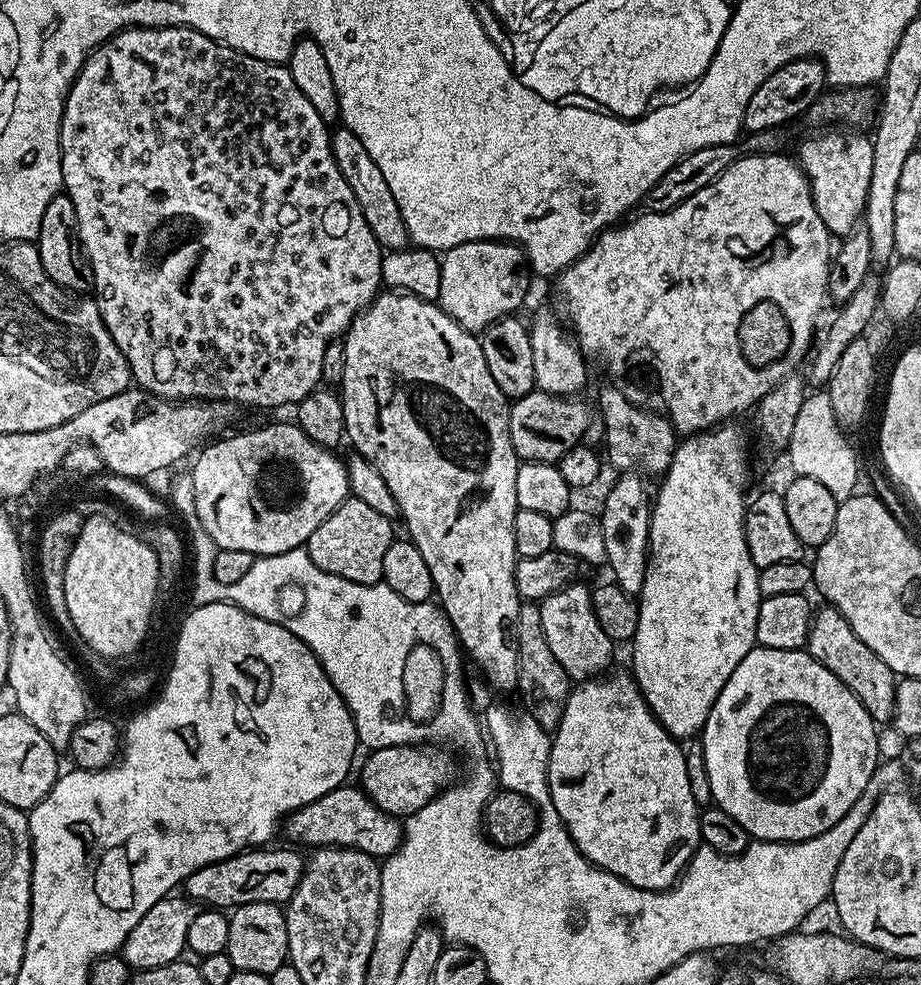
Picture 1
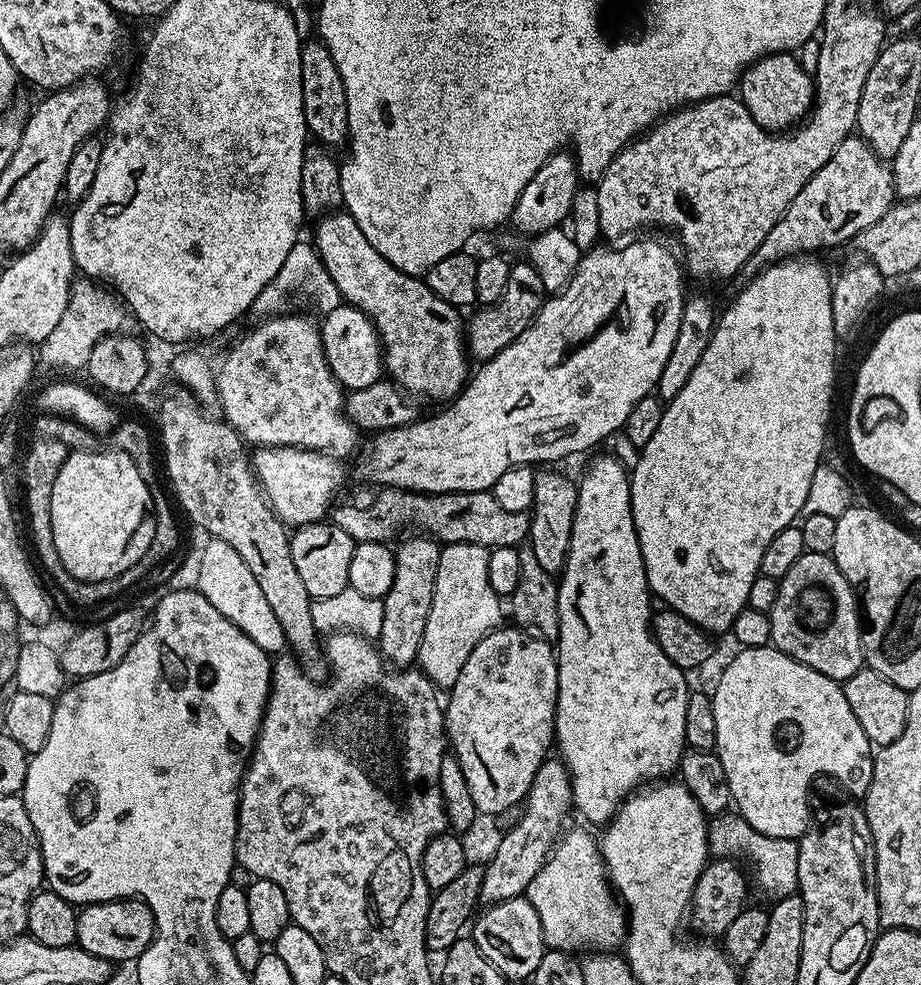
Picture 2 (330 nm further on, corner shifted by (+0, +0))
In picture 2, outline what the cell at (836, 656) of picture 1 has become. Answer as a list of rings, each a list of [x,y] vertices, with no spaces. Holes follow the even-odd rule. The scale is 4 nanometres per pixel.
[[[804,551],[802,558],[798,558],[798,562],[794,562],[789,572],[778,581],[778,598],[774,598],[770,615],[771,647],[810,666],[810,670],[818,670],[818,674],[826,674],[826,678],[843,682],[858,674],[860,668],[865,667],[862,612],[858,607],[858,596],[842,574],[842,570],[838,570],[835,560],[829,553]]]

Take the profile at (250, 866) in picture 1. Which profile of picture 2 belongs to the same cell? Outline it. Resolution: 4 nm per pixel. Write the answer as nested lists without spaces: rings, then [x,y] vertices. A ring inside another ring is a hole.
[[[135,898],[85,904],[79,909],[76,921],[78,922],[76,944],[79,948],[98,958],[106,958],[113,962],[139,960],[140,955],[146,951],[153,936],[156,935],[156,923],[150,906]]]

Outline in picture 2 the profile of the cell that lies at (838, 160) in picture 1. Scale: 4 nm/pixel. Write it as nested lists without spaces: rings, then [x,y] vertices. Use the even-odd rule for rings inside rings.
[[[776,52],[772,56],[764,56],[756,63],[748,65],[744,69],[744,73],[740,75],[738,81],[738,98],[746,106],[746,110],[750,110],[750,114],[754,118],[754,122],[758,122],[758,126],[762,126],[768,132],[777,134],[783,133],[785,130],[791,129],[793,126],[801,123],[812,111],[814,103],[814,80],[802,65],[796,61],[797,57],[790,52]]]

